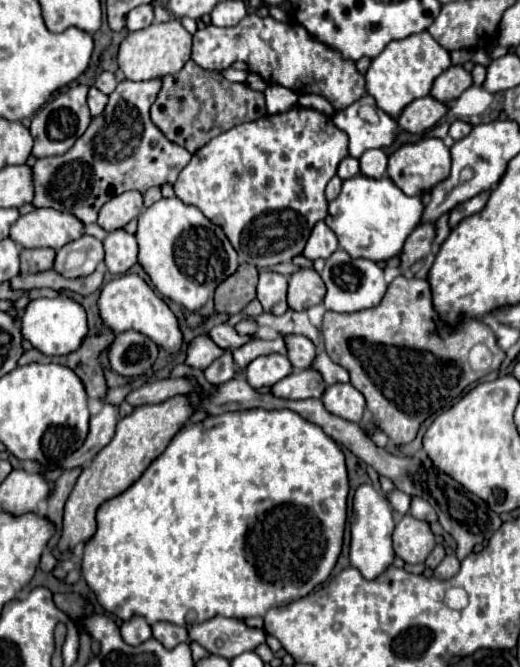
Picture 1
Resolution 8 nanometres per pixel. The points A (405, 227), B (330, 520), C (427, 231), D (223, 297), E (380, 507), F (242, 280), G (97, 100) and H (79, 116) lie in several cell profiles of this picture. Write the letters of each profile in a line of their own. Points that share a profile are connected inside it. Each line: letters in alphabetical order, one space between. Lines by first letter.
A
B
C
D F
E
G
H

